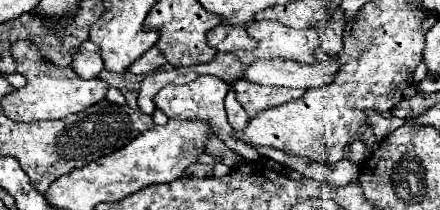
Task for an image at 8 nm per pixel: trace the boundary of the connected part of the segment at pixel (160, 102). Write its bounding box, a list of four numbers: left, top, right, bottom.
[154,76,262,163]

